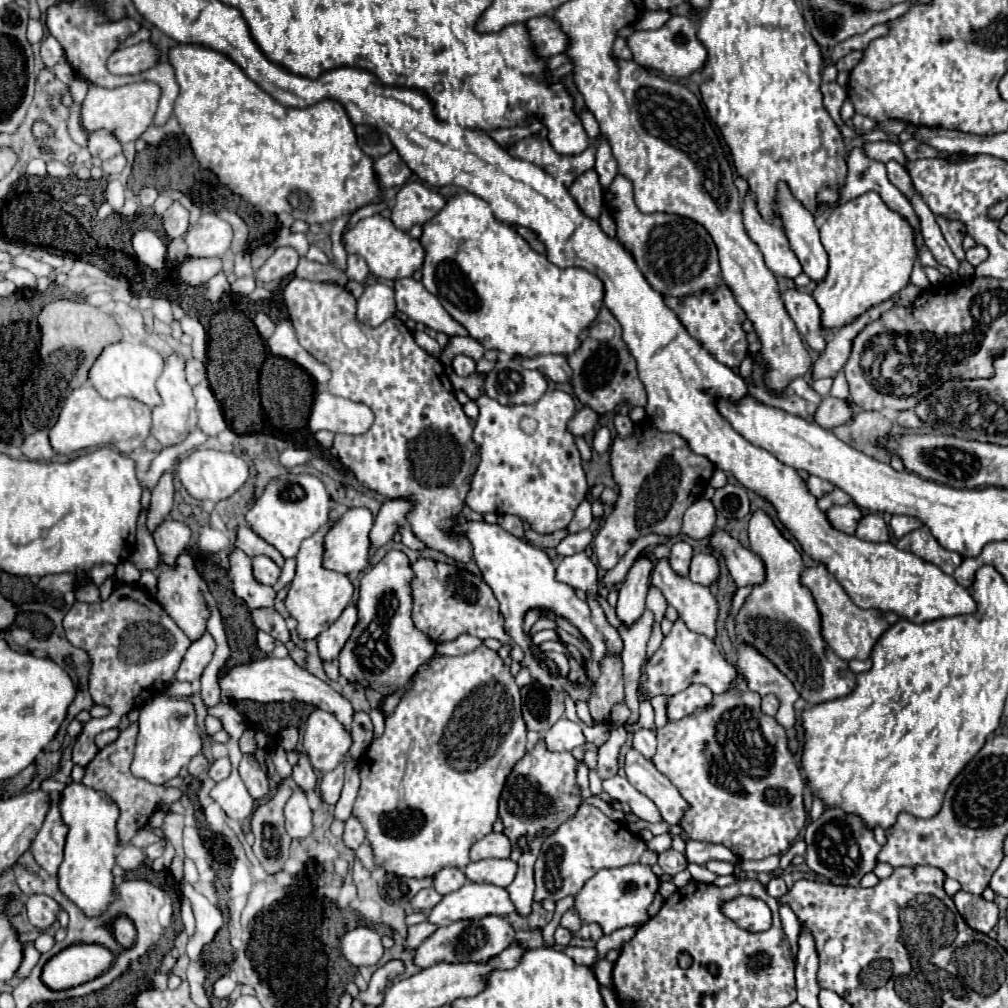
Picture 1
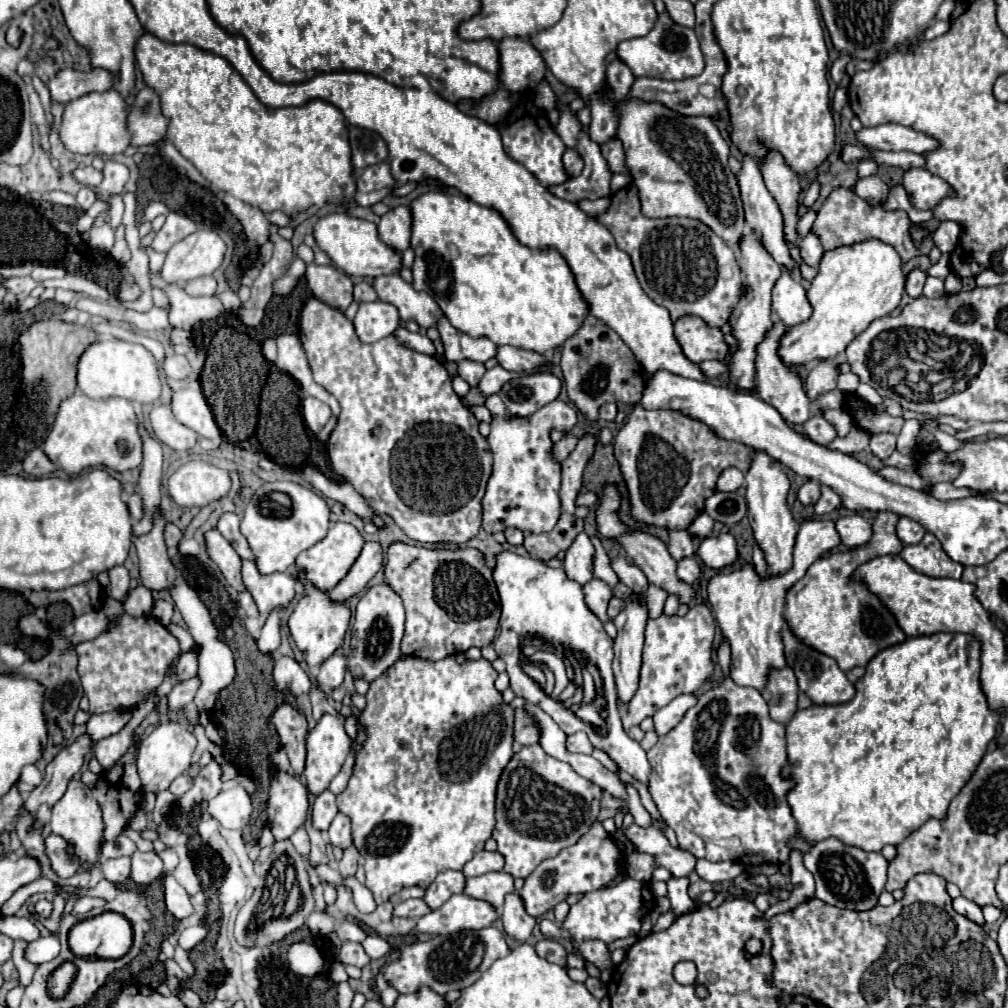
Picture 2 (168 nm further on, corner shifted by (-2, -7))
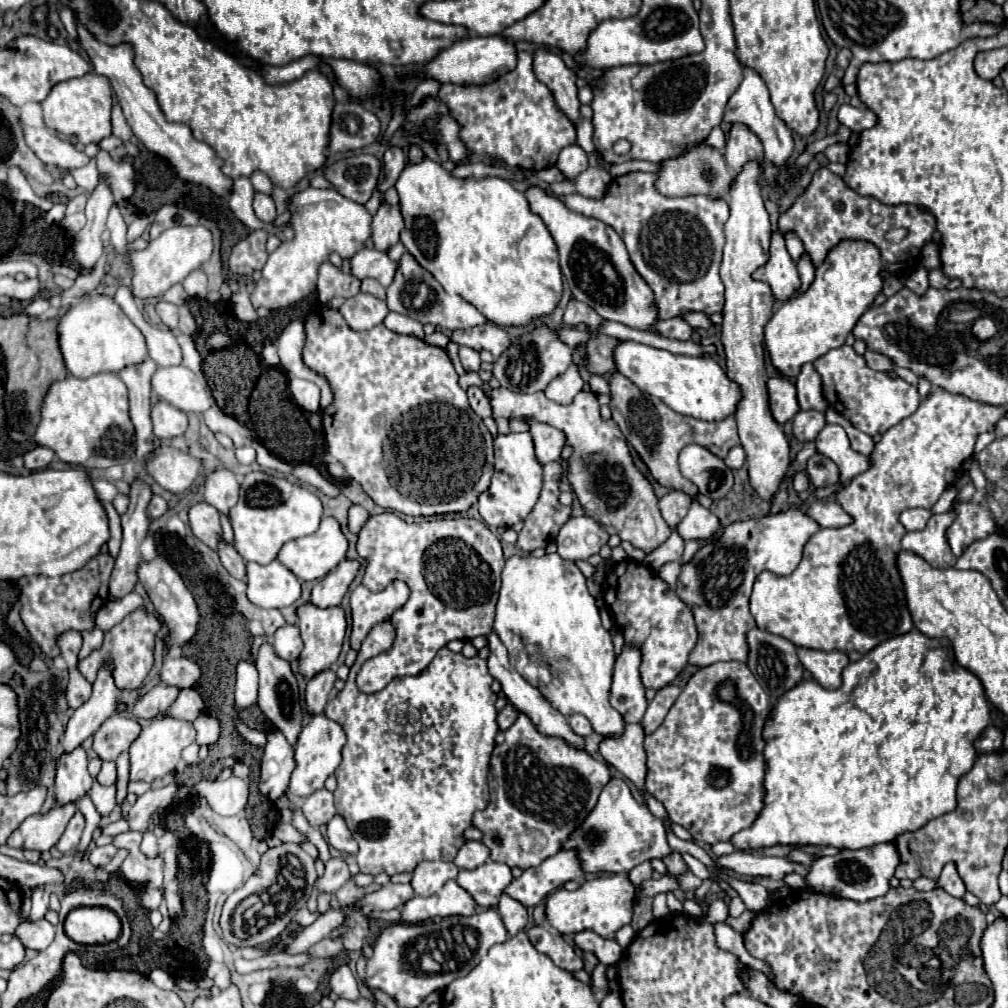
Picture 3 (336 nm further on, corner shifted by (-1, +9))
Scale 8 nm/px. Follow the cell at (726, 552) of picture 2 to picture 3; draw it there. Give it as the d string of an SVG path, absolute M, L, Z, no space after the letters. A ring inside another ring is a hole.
M693 502L687 516L675 526L675 530L683 540L709 540L719 530L719 520L711 510Z

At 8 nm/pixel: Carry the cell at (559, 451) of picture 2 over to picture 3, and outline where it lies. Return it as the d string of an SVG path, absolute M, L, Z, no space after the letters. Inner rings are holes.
M529 422L533 444L535 444L535 458L539 464L549 464L559 460L559 454L565 446L565 434L549 424L541 422Z

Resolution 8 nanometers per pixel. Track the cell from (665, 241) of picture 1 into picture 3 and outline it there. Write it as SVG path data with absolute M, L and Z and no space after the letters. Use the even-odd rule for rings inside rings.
M629 172L611 182L605 198L565 196L571 212L597 218L611 226L627 246L631 264L653 290L657 318L675 318L683 312L715 314L723 310L723 282L719 278L721 252L725 244L723 226L729 218L729 206L723 198L703 194L669 198L655 188L655 174Z

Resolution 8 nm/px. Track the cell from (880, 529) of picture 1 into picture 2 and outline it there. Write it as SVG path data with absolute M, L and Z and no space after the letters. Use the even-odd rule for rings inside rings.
M852 514L852 516L840 516L836 520L838 534L842 538L842 544L848 548L864 546L872 538L872 522L864 516Z

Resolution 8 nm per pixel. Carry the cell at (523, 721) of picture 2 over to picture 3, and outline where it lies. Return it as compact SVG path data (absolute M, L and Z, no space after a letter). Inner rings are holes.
M507 704L499 714L497 714L497 726L499 726L499 730L501 732L505 732L513 722L515 722L515 718L517 718L517 708L513 706L513 704Z

